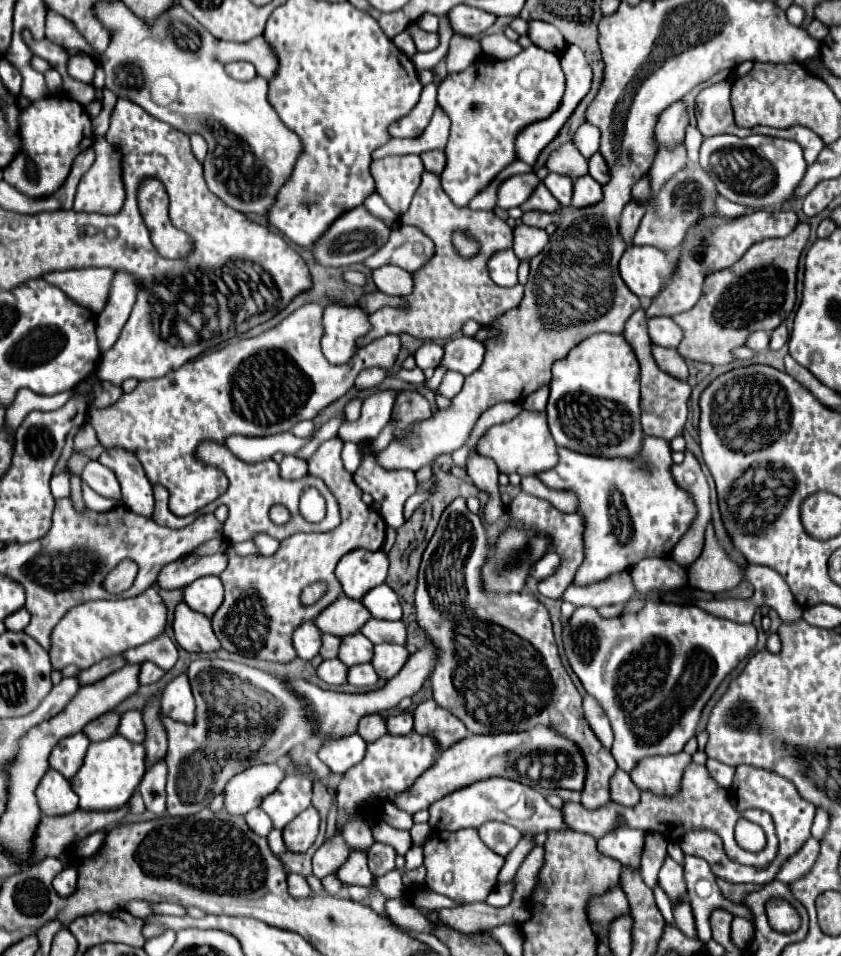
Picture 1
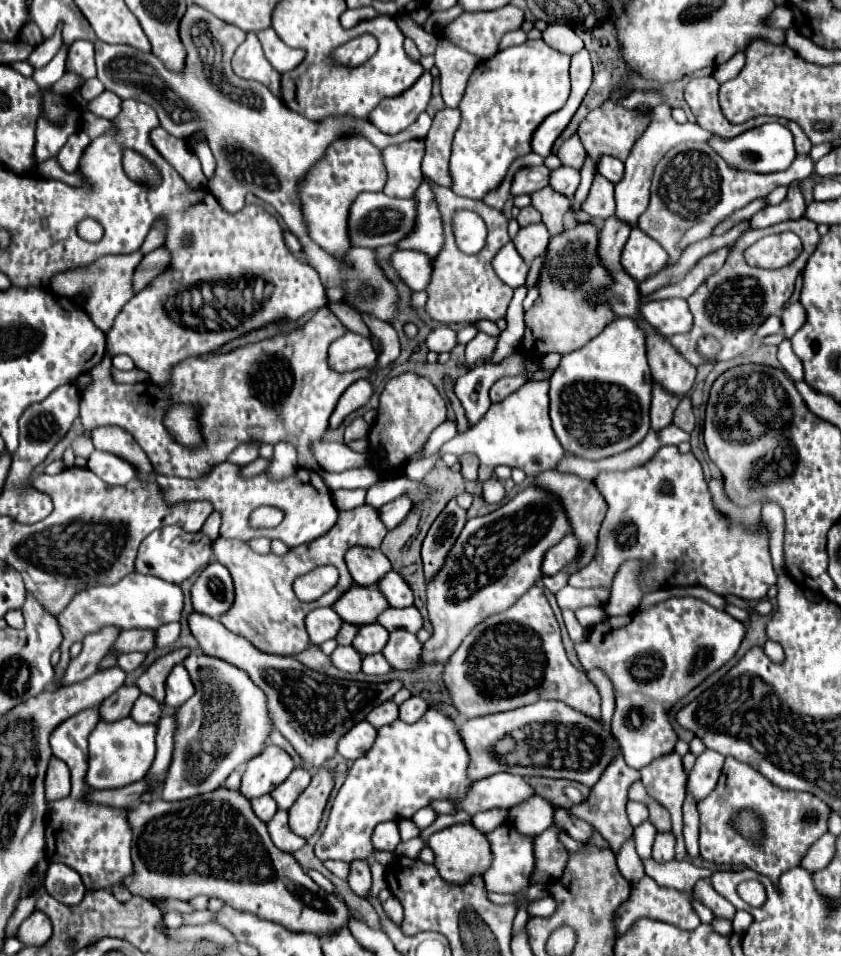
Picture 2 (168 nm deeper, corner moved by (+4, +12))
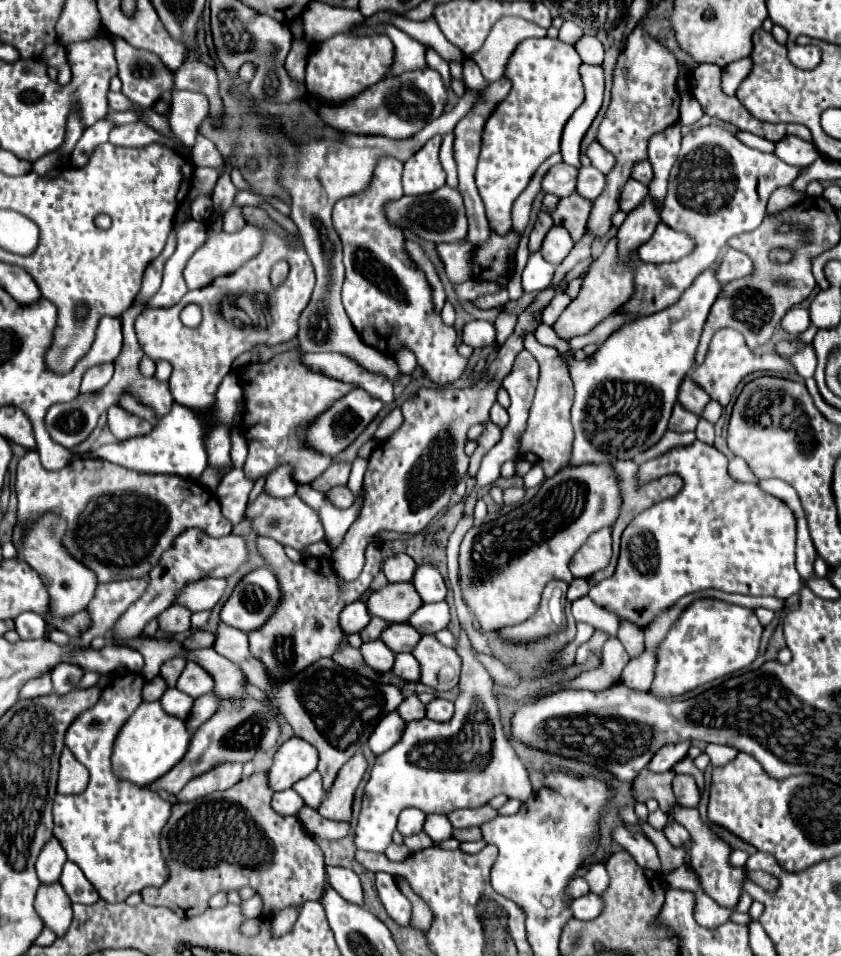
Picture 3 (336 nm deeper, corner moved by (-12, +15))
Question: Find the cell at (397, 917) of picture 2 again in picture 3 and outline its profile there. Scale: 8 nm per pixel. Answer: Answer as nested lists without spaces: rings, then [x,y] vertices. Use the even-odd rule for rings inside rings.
[[[396,876],[396,882],[398,882],[402,894],[412,902],[412,924],[414,924],[414,928],[426,932],[432,924],[432,910],[428,908],[428,904],[424,904],[424,900],[420,900],[420,896],[416,896],[416,892],[412,892],[410,884],[402,876]]]

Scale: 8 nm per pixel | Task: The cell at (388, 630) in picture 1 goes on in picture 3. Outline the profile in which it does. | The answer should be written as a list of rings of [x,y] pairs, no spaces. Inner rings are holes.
[[[446,602],[424,604],[420,610],[416,610],[412,614],[412,618],[408,622],[422,634],[436,634],[438,630],[444,630],[448,626],[450,608]]]

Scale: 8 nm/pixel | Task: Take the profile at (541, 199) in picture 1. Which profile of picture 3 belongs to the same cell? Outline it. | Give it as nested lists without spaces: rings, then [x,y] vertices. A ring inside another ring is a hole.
[[[574,194],[558,202],[558,206],[552,210],[552,220],[554,224],[564,226],[570,232],[572,240],[578,242],[586,232],[590,210],[592,210],[592,202],[584,200],[580,194]]]

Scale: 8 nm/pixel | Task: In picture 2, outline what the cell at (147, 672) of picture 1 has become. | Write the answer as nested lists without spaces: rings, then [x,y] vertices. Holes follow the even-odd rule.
[[[126,653],[126,655],[120,655],[118,657],[118,663],[116,665],[120,669],[124,669],[126,673],[130,673],[130,671],[138,669],[144,663],[144,659],[146,659],[146,653]]]

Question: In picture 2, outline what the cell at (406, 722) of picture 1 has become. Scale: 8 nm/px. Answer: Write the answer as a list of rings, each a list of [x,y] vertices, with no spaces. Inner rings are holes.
[[[410,697],[400,705],[400,719],[404,723],[416,723],[428,709],[428,703],[422,697]]]

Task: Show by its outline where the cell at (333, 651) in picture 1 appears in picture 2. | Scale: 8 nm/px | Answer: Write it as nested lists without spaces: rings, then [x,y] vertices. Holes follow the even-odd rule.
[[[344,623],[342,627],[340,627],[340,631],[338,631],[338,635],[334,637],[336,639],[336,643],[338,645],[350,645],[352,643],[352,639],[354,639],[354,635],[356,635],[356,625],[350,625],[350,623]]]

